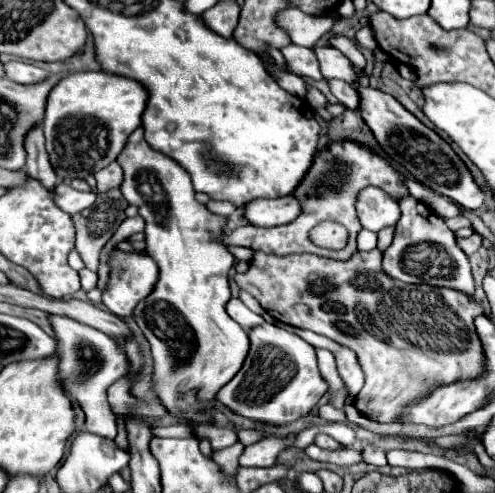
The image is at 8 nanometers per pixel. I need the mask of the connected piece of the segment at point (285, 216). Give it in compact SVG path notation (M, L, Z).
M285 196L285 198L257 198L251 200L245 208L245 218L253 224L253 226L281 226L281 224L289 224L297 218L297 214L301 212L299 202L293 196Z

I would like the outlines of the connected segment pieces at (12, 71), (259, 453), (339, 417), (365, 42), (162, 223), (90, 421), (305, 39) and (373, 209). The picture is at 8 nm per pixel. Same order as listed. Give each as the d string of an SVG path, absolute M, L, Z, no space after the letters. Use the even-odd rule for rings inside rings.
M21 60L7 62L5 64L5 74L7 74L9 80L13 80L17 84L39 84L41 80L47 80L51 76L51 72L47 72L39 66L21 62Z
M289 434L287 438L281 436L271 436L263 438L261 442L245 446L239 464L241 466L261 466L261 468L271 468L277 462L277 456L281 450L289 448L295 442L295 434Z
M327 403L319 408L319 416L329 422L346 422L346 414L343 409L338 409Z
M363 26L363 28L355 34L355 42L357 42L359 46L369 48L369 50L375 50L375 48L377 48L377 42L375 42L375 38L373 38L373 30L371 30L369 26Z
M143 128L133 132L117 156L117 162L123 168L121 192L129 204L139 206L139 214L145 218L145 250L159 264L155 290L141 300L133 312L135 322L151 344L155 360L155 394L169 414L185 416L195 422L193 430L197 438L207 436L213 450L227 448L237 442L237 432L215 428L205 414L217 390L239 372L249 350L247 332L225 312L225 304L231 298L229 272L235 264L227 244L219 240L225 232L227 218L209 212L205 204L197 202L185 168L153 150L143 138ZM143 170L153 172L167 194L167 216L161 220L155 218L155 208L147 204L139 192L139 172ZM191 388L197 390L197 402L185 404L181 394Z
M49 316L49 322L57 340L61 388L69 392L69 396L75 398L85 412L85 428L113 440L117 436L117 416L109 408L107 388L121 378L129 378L129 358L125 356L125 350L113 338L89 328L87 324L69 320L65 316Z
M297 6L287 8L277 18L285 26L285 30L291 32L289 36L291 36L293 44L305 46L305 48L313 48L317 44L317 40L333 26L331 16L321 16L321 18L309 16L305 12L301 12Z
M365 188L357 200L357 214L363 228L379 232L387 226L395 226L399 220L399 204L387 192L379 188Z

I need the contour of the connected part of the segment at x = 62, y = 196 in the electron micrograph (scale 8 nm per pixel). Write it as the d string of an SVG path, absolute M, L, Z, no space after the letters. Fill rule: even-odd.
M59 182L53 190L53 198L55 198L55 204L67 212L67 214L77 214L85 208L89 208L93 202L95 202L95 192L79 192L75 188L71 188L69 184L63 184Z

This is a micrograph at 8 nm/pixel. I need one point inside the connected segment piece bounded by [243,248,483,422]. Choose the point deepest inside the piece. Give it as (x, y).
(408, 338)

